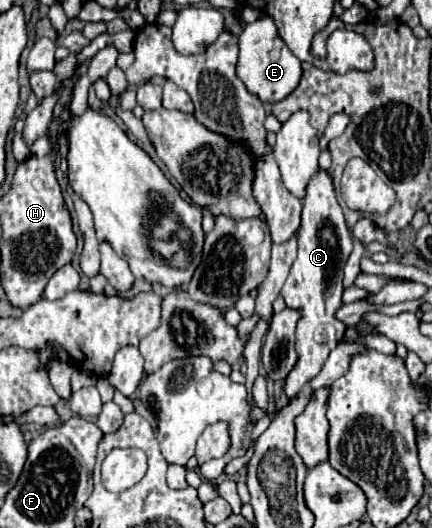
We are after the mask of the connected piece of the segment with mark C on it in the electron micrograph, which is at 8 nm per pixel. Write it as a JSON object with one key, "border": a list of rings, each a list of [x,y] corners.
{"border":[[[320,169],[308,181],[302,205],[304,209],[302,209],[302,225],[298,231],[298,257],[282,287],[286,305],[302,309],[300,327],[296,329],[298,363],[290,371],[284,387],[284,393],[288,397],[294,397],[308,379],[320,373],[324,361],[328,359],[328,353],[338,345],[338,341],[344,335],[346,325],[334,317],[334,311],[336,307],[340,307],[342,269],[352,251],[352,237],[346,227],[342,207],[338,205],[330,171]]]}

